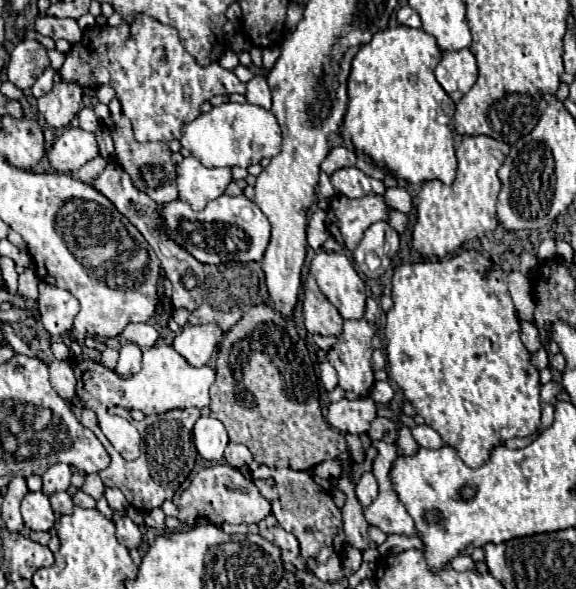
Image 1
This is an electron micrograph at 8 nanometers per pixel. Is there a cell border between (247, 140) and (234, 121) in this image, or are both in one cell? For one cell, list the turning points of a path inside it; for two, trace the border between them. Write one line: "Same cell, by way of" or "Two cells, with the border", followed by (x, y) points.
Same cell, by way of (247, 127)

